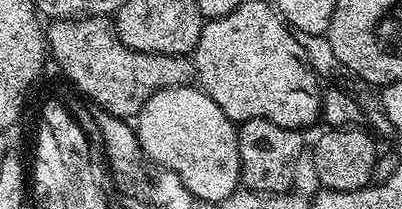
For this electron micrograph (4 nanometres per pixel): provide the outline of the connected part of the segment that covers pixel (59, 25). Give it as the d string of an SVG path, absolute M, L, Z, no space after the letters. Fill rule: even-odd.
M111 17L99 18L57 18L46 26L46 50L60 70L85 94L93 106L101 106L106 112L125 120L135 119L140 109L150 100L150 96L159 90L189 85L196 76L196 63L187 54L151 54L126 48L116 31L115 21Z

